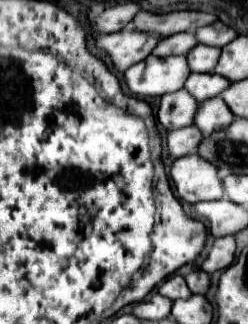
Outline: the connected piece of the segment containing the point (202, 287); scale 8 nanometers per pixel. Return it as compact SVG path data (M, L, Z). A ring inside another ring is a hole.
M194 271L194 273L186 275L186 283L188 283L192 293L204 295L210 289L210 275L204 271Z

